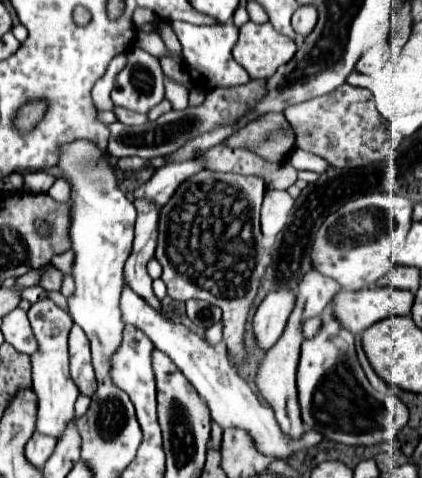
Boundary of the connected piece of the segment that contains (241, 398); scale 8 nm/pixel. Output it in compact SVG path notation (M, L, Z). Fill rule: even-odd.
M122 286L120 308L122 308L122 322L124 324L132 324L132 326L140 328L154 342L154 348L158 348L158 350L162 350L164 354L170 356L170 360L178 366L178 370L196 388L200 398L208 404L212 418L222 428L234 426L234 428L248 430L262 454L270 454L270 456L286 460L294 452L298 452L302 448L308 448L308 446L314 446L324 438L316 430L304 432L300 440L286 438L280 432L280 426L278 426L270 406L260 402L256 392L238 376L236 368L230 364L230 360L226 358L226 354L222 350L218 352L214 346L206 344L198 334L190 332L186 326L174 324L174 322L166 320L164 316L160 316L152 306L146 306L146 302L138 294L134 294L134 290L130 290L130 286Z

